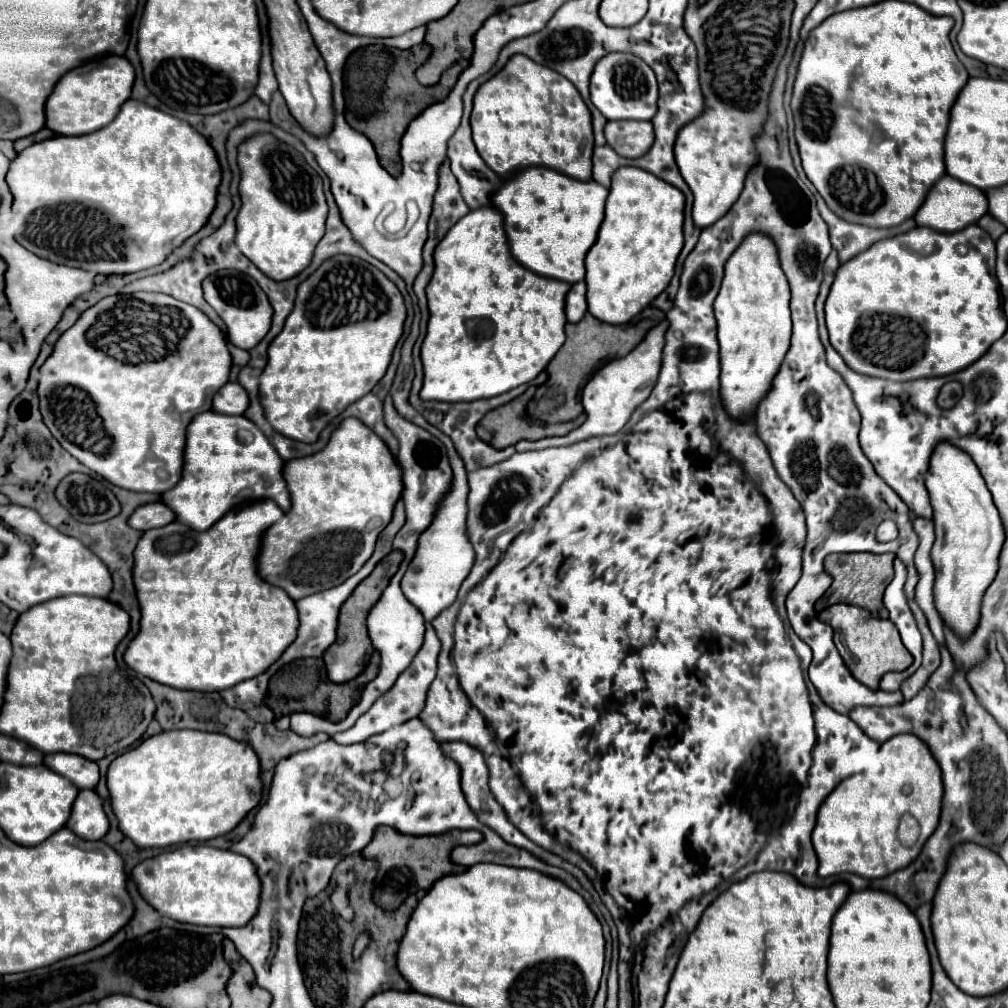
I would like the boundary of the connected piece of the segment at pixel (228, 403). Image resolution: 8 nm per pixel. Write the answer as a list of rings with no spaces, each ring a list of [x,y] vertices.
[[[227,383],[213,399],[213,411],[225,415],[243,415],[249,407],[249,395],[239,383]]]

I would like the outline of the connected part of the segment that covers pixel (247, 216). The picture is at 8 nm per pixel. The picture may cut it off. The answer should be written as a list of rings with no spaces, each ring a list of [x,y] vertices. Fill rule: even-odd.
[[[255,135],[239,147],[239,167],[241,167],[241,211],[237,215],[237,247],[241,253],[267,277],[275,281],[285,281],[299,275],[313,259],[313,251],[325,233],[327,203],[323,195],[323,181],[305,163],[303,155],[287,145],[279,145],[273,135]]]

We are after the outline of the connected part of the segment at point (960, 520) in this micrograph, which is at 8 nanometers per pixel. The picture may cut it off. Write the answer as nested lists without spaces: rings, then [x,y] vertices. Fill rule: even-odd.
[[[945,443],[937,445],[937,449],[931,457],[931,465],[929,465],[927,489],[929,489],[931,501],[933,501],[933,511],[935,511],[933,523],[935,523],[935,533],[937,533],[937,541],[931,551],[935,575],[937,575],[935,603],[941,613],[941,619],[955,633],[959,633],[961,637],[967,637],[967,633],[971,633],[977,627],[981,597],[997,573],[997,559],[999,559],[1001,545],[1003,545],[1001,517],[999,517],[999,511],[991,499],[991,493],[985,485],[977,465],[973,463],[973,459],[967,453],[961,453],[961,449],[953,447],[953,445],[945,445]]]

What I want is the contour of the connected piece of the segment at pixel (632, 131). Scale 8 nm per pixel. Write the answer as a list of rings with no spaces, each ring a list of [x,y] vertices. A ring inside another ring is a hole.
[[[607,121],[605,139],[621,157],[635,159],[651,149],[655,135],[649,121]]]

